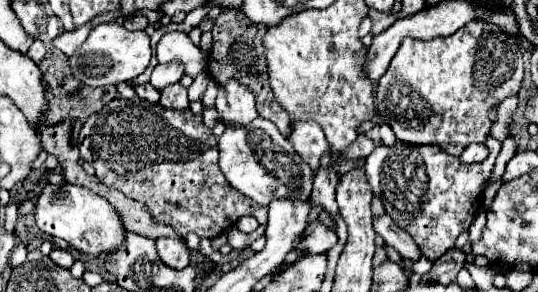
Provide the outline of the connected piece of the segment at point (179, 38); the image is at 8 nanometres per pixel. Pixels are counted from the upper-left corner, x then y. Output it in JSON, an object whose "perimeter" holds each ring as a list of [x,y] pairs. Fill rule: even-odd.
{"perimeter":[[[167,32],[155,48],[155,56],[159,64],[179,62],[185,68],[185,74],[195,78],[207,66],[207,54],[195,46],[185,32]]]}

